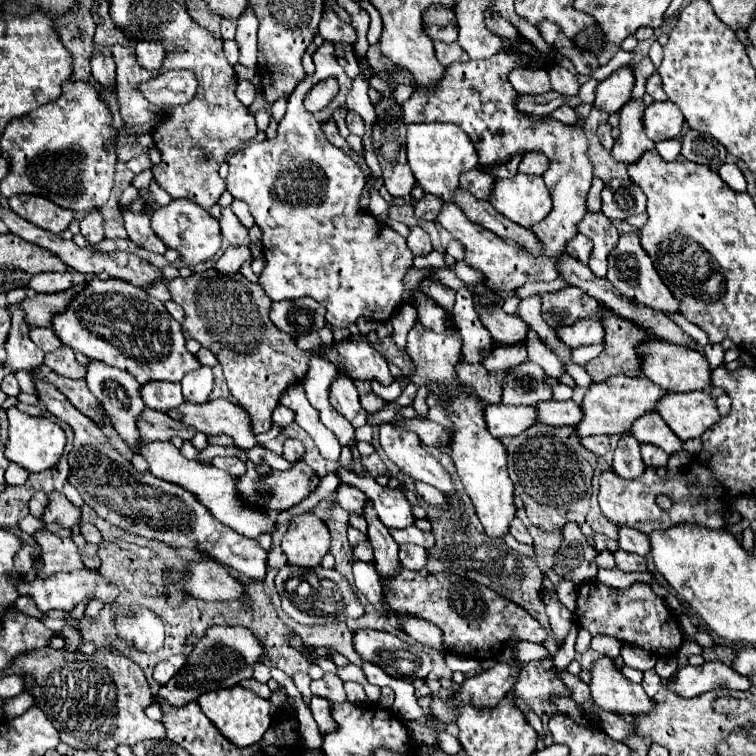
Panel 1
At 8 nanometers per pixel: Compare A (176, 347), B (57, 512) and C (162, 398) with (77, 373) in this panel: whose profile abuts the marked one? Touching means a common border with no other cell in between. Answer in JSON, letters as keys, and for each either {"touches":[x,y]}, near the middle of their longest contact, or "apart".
{"A":{"touches":[70,347]},"B":"apart","C":"apart"}

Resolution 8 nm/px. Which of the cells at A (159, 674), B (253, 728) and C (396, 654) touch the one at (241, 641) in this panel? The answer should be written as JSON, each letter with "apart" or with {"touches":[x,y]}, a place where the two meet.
{"A":{"touches":[173,675]},"B":{"touches":[216,690]},"C":"apart"}

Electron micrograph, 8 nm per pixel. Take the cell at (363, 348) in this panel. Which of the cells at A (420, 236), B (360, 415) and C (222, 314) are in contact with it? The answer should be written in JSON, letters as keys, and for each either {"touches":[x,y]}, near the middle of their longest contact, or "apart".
{"A":"apart","B":{"touches":[347,376]},"C":{"touches":[336,353]}}

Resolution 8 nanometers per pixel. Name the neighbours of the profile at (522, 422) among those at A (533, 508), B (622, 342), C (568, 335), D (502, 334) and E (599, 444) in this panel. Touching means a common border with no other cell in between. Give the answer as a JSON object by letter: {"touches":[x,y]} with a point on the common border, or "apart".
{"A":{"touches":[520,432]},"B":"apart","C":"apart","D":"apart","E":"apart"}

